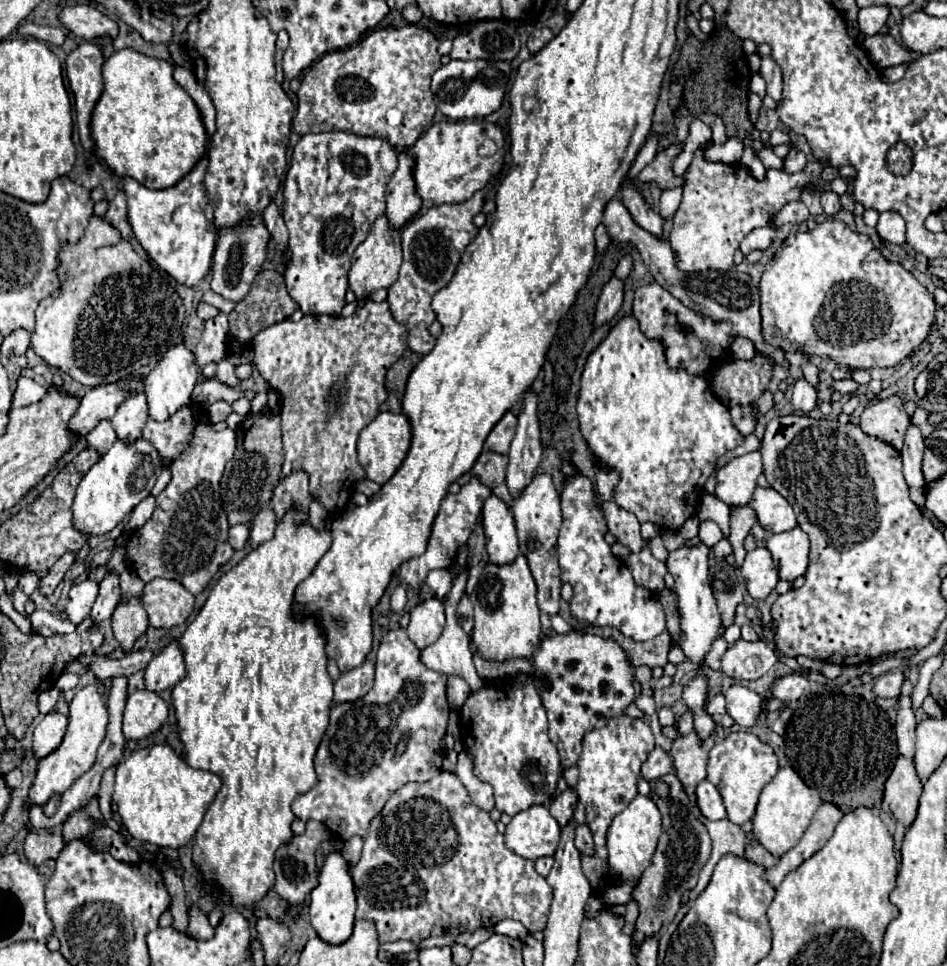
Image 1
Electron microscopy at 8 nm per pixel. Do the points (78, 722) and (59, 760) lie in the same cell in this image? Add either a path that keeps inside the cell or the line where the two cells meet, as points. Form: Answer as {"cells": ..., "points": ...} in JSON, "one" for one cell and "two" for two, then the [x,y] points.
{"cells":"one","points":[[79,745]]}

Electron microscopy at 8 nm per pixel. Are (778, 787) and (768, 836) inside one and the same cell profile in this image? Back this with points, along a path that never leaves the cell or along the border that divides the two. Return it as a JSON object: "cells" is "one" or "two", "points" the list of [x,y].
{"cells":"one","points":[[765,808]]}

